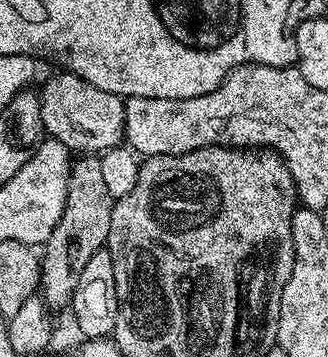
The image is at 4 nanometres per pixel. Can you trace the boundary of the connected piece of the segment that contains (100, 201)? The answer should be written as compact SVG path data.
M81 154L72 161L67 182L67 202L59 226L51 230L51 238L43 246L41 262L41 283L39 295L50 309L68 309L73 303L75 286L87 266L87 261L95 255L95 250L106 247L111 230L111 210L114 198L107 194L99 159L93 154Z

